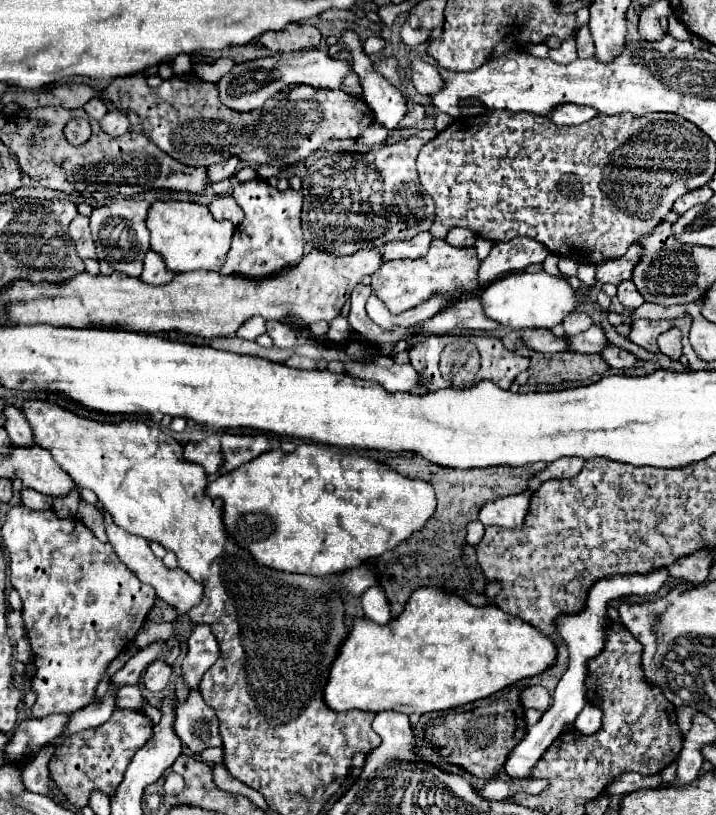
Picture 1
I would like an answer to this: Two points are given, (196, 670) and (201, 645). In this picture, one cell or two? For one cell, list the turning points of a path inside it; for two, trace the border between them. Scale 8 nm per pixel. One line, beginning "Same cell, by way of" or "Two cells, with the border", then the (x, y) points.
Same cell, by way of (195, 658)

